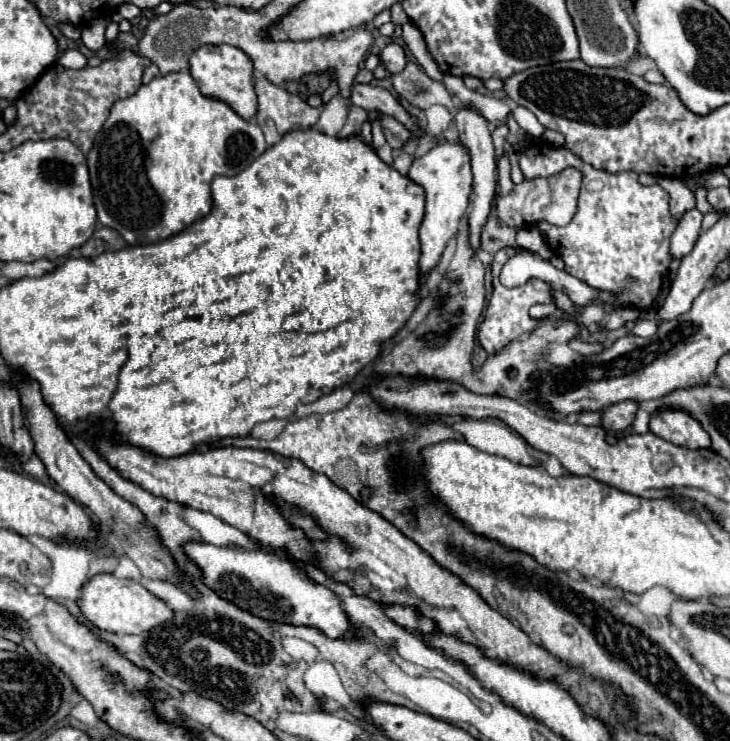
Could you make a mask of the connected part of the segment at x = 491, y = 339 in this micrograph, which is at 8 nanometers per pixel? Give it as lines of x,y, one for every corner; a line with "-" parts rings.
501,248
499,252
495,252
495,260
493,260
493,296
489,300
487,312
485,312
485,322
479,326
479,340
481,346
491,354
501,350
505,344
509,344
511,340
519,340
523,336
527,336
533,328
539,326
539,320
533,320
529,316
529,308
533,304
549,304
551,302
551,286
543,280
529,280
523,286
517,288
505,288
499,282
499,272
501,266
511,258
511,254
517,254
519,248

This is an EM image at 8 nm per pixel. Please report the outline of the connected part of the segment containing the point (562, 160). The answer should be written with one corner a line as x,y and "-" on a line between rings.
533,142
525,150
525,154
519,158
519,166
525,178
537,178
537,176
553,176
563,170
563,166
581,166
583,170
583,184
579,192
579,206
573,216
573,220
563,226
551,226
547,222
539,222
537,228
545,234
547,244
551,250
563,258
565,272
571,276
587,282
589,286
597,290
609,290
617,294
619,306
635,306
639,310
651,308
661,284
663,276
667,274
667,266
671,262
671,234
677,228
679,218
675,218
669,210
669,194
661,186
643,186
637,180
635,172
617,172
611,174
607,170
597,170
591,164
583,162
579,156
571,154
567,148
553,148
545,142

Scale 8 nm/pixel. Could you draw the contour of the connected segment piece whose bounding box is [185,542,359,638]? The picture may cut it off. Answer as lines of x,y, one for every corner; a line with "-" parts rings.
207,542
185,544
185,554
195,564
199,564
205,576
205,584
211,590
215,590
221,598
235,602
239,608
253,612
259,618
313,626
329,638
349,636
351,632
359,630
359,626
355,626
345,614
343,604
335,596
335,592
331,592
323,584
317,584
311,578
299,578
285,558
245,548
211,546

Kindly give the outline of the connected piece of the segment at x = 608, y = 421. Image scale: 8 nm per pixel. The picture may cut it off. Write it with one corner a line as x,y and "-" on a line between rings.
625,400
625,402
609,406
603,412
603,428
609,428
609,430
629,430
633,426
637,410
639,410
639,404
633,402
633,400

